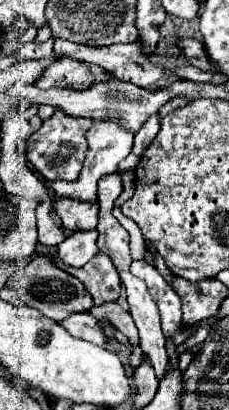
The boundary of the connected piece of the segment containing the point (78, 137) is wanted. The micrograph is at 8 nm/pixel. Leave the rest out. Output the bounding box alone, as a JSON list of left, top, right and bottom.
[27,110,92,182]

